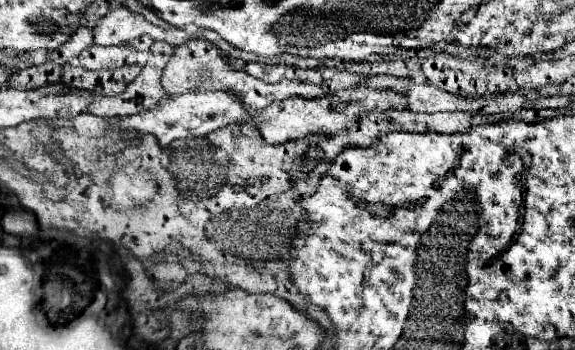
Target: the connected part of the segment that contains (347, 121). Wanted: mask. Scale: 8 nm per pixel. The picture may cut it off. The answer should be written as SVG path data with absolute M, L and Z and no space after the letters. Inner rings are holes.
M346 89L346 91L336 91L336 93L326 93L322 97L306 99L306 97L290 97L284 103L284 109L274 115L272 119L264 121L258 131L266 143L286 143L290 139L300 139L306 137L308 133L332 133L340 129L348 129L356 125L358 115L364 111L386 111L386 109L406 109L408 101L404 95L396 91L374 91L374 89Z

